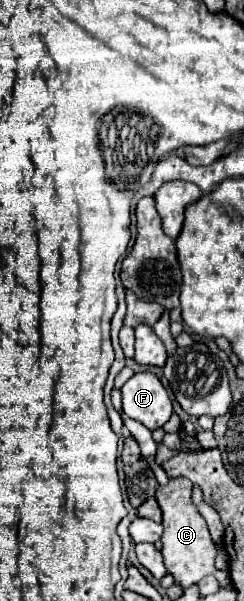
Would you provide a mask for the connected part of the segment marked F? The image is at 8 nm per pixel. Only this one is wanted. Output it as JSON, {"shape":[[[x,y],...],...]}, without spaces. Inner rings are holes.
{"shape":[[[151,371],[135,373],[123,387],[121,387],[121,399],[123,399],[123,413],[151,431],[157,427],[163,427],[171,413],[171,399]]]}

